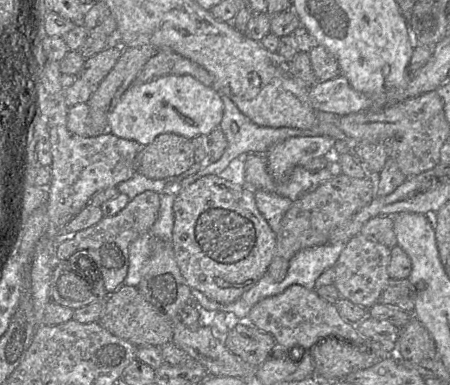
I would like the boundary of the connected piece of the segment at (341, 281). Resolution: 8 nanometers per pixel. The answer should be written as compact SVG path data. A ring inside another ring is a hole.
M355 235L349 239L333 269L335 279L333 285L339 292L340 298L344 298L363 307L371 308L377 303L378 298L389 281L387 267L390 259L390 249L378 242Z

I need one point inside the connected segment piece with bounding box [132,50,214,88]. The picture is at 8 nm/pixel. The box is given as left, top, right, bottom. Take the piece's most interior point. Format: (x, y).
(163, 63)

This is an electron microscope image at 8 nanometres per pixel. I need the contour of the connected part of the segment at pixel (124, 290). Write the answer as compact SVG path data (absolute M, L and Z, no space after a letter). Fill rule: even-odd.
M121 285L105 300L100 325L113 335L131 342L137 347L156 346L171 342L172 324L167 316L148 302L139 289L134 286Z

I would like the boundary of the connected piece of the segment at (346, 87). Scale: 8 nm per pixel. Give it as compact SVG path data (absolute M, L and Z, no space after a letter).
M341 74L327 81L317 81L309 87L308 96L316 112L344 116L373 109L373 100L353 89Z

